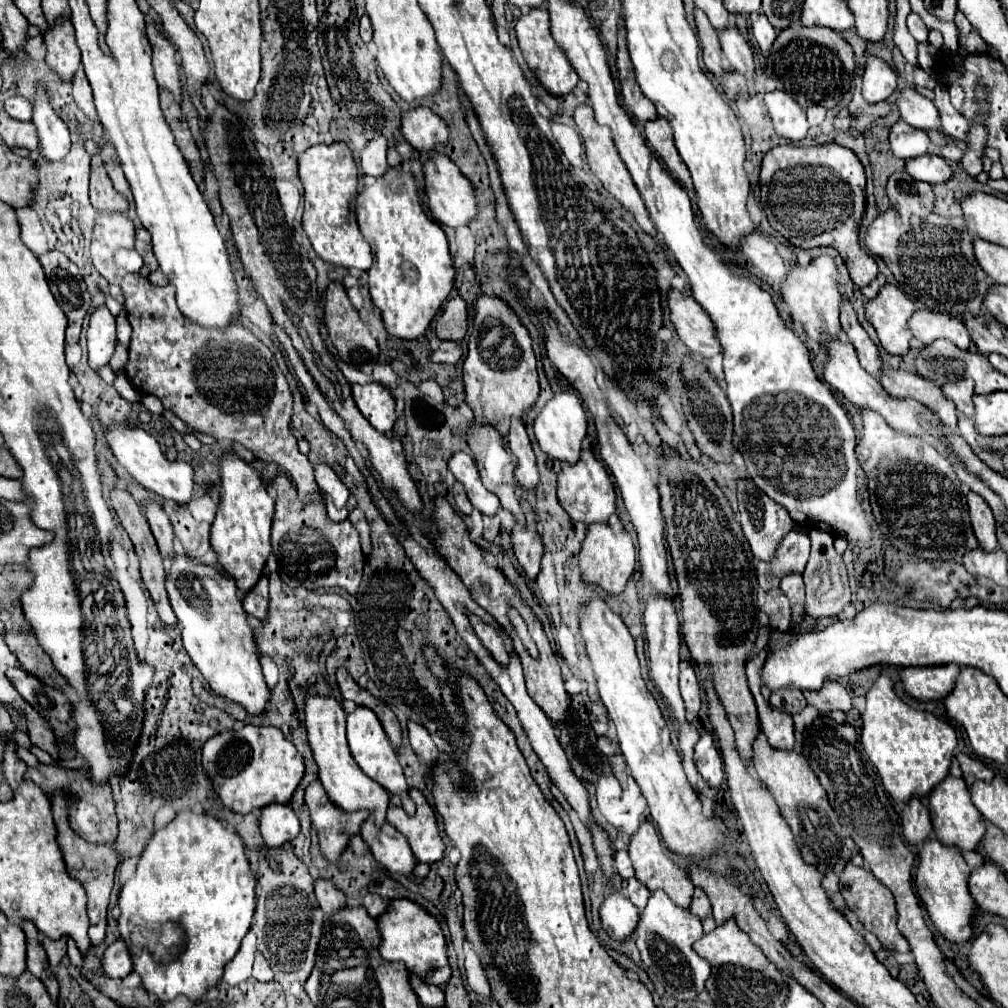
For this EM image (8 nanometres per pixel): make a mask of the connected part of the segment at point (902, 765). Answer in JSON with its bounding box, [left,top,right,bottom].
[861,674,957,800]

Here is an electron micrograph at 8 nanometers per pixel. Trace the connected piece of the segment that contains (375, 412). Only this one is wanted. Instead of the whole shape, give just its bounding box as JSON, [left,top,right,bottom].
[353,382,395,432]

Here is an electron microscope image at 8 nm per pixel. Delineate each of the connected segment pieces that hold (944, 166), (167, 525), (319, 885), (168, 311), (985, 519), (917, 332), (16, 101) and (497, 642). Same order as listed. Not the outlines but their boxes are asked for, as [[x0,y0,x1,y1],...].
[[905,154,953,186],[143,502,173,560],[315,878,345,916],[91,212,325,506],[967,492,997,552],[909,310,971,350],[3,96,33,122],[469,616,509,664]]

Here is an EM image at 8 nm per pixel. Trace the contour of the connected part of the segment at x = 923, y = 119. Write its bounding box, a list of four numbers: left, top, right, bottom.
[897,88,941,130]

